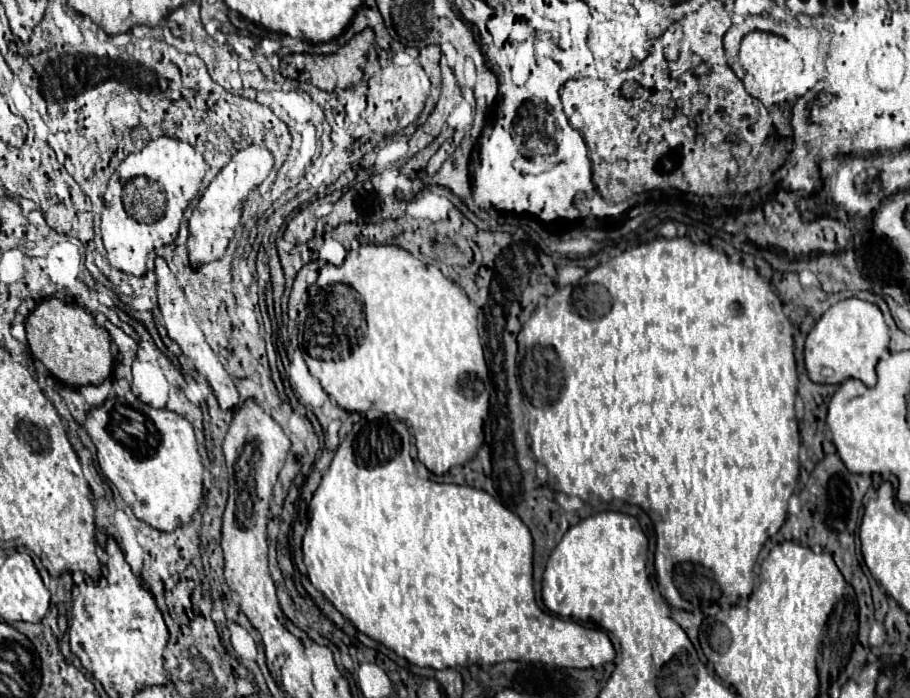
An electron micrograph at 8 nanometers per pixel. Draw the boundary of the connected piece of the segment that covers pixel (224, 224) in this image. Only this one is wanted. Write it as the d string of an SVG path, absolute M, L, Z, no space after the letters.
M250 145L234 153L230 163L214 177L214 181L208 185L208 189L200 197L200 203L188 221L188 229L190 229L188 255L190 255L192 269L198 269L206 263L222 259L230 239L234 237L240 225L240 215L242 215L242 207L248 193L254 191L270 175L272 165L274 165L274 159L268 149L260 145Z

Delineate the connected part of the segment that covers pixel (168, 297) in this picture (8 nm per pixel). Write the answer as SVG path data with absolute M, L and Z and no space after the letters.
M162 257L156 259L156 277L158 277L158 305L160 305L160 311L162 311L162 319L164 319L164 325L168 329L168 335L172 341L176 341L182 349L182 353L194 361L194 367L196 371L208 379L208 383L212 385L214 389L214 395L220 403L222 409L234 409L234 405L238 403L238 391L234 387L234 381L230 379L230 375L226 373L226 369L222 367L222 363L218 361L218 357L214 355L214 351L210 349L210 345L206 343L196 319L192 317L192 311L190 311L190 305L186 301L186 295L182 291L182 287L178 285L174 273L168 269L166 261Z

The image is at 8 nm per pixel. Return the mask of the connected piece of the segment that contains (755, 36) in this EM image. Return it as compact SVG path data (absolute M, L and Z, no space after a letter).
M750 31L748 35L744 35L740 45L740 61L748 77L752 77L762 89L784 89L788 83L796 81L798 73L802 71L798 49L790 45L784 37L766 31Z

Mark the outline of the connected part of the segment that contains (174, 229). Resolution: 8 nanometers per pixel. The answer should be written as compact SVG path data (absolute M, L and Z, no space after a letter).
M160 137L138 153L130 153L112 175L104 193L102 239L110 265L122 273L142 277L148 255L178 237L188 203L200 193L206 173L204 157L188 143Z

